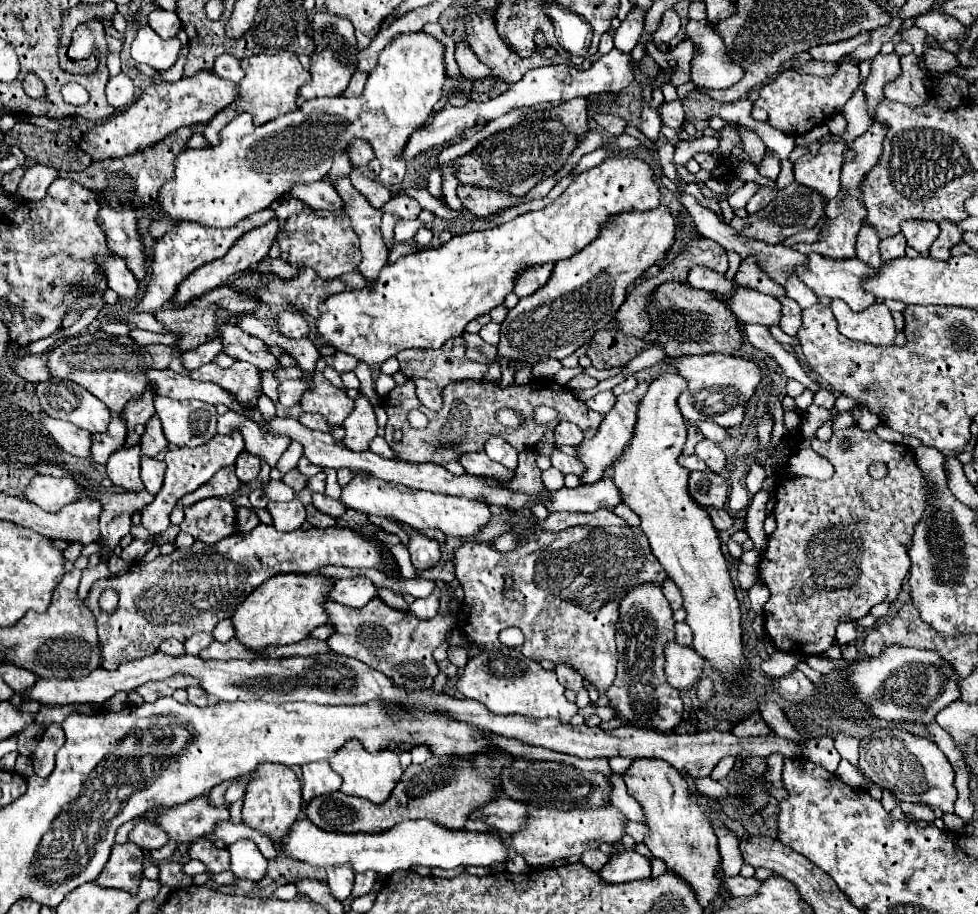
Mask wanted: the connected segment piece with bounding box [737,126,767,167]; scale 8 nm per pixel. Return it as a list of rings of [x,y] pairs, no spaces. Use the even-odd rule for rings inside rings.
[[[739,126],[737,132],[743,143],[743,151],[745,151],[747,157],[749,157],[749,163],[755,165],[755,167],[759,167],[759,165],[761,165],[761,159],[764,158],[767,147],[758,135],[754,134],[754,132],[747,127]]]

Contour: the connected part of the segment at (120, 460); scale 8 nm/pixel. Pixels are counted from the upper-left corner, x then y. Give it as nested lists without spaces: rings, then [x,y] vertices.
[[[139,445],[121,447],[119,451],[115,451],[107,461],[107,475],[113,481],[113,485],[123,487],[127,491],[145,489],[139,479],[139,461],[141,461]]]

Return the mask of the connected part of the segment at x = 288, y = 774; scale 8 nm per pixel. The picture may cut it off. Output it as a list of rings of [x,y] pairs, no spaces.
[[[263,763],[255,771],[253,783],[247,787],[243,797],[243,825],[249,825],[251,829],[259,831],[261,835],[273,839],[283,839],[289,831],[289,827],[297,821],[303,799],[301,799],[301,781],[297,773],[291,767],[281,767],[273,763]]]

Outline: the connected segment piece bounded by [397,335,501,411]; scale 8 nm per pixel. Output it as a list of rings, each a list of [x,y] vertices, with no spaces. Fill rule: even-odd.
[[[457,335],[449,341],[445,341],[445,345],[441,349],[405,349],[397,355],[401,373],[417,385],[417,399],[421,401],[421,405],[429,407],[431,411],[439,411],[441,409],[441,391],[449,383],[455,383],[455,381],[465,381],[465,379],[499,381],[501,379],[501,363],[499,361],[473,363],[471,359],[467,359],[465,349],[467,347],[465,347],[463,335]]]

